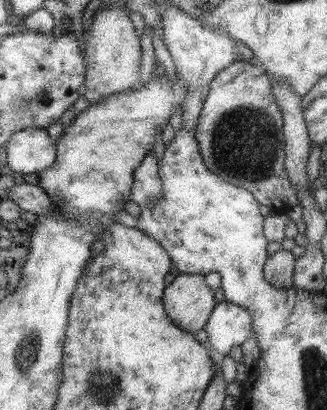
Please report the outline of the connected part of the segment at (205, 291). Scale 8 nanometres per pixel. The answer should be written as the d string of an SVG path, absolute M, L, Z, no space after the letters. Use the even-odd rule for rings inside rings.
M180 274L165 288L162 303L165 313L177 327L195 334L199 329L204 329L213 313L215 291L207 285L204 275Z

